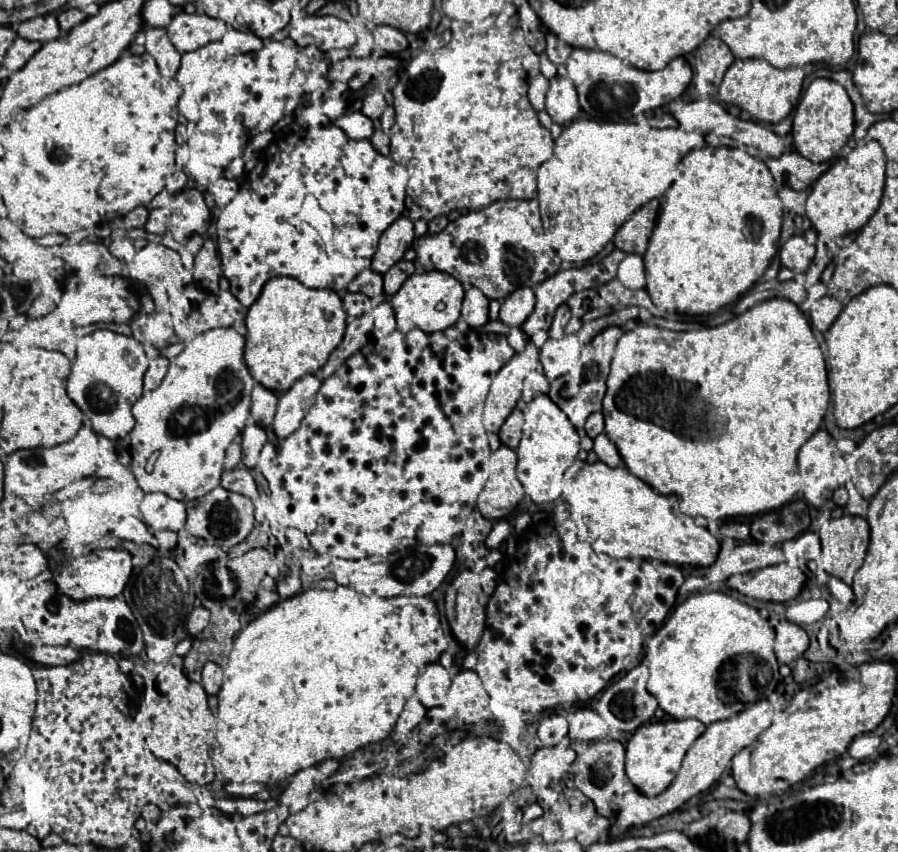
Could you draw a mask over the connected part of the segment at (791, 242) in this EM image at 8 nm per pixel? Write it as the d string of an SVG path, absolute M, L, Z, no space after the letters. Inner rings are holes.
M793 233L781 245L779 257L781 257L783 265L787 265L793 271L807 271L809 263L815 257L815 245L809 245L805 235Z

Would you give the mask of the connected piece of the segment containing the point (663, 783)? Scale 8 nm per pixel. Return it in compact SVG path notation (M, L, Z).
M671 719L641 725L625 749L625 777L645 797L655 797L665 791L677 777L683 759L693 745L693 741L705 733L705 725L697 719Z

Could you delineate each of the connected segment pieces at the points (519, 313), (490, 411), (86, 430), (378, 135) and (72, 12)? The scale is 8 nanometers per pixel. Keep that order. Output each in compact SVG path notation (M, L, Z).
M531 287L517 289L501 305L501 319L507 325L521 325L535 307L535 291Z
M515 353L515 357L511 357L511 361L507 361L499 373L495 373L483 411L487 431L499 431L503 421L517 407L523 393L523 381L529 371L531 359L527 359L523 353Z
M83 425L79 433L65 443L55 447L37 447L37 449L19 449L11 453L5 461L5 491L19 495L23 499L43 501L43 497L51 497L75 479L93 477L97 473L97 449L99 439L89 425Z
M377 129L373 135L371 135L371 145L383 153L383 155L389 155L389 135L383 131L383 129Z
M67 9L67 11L63 11L59 15L59 25L61 25L63 31L71 31L75 25L83 23L85 19L87 19L85 11L81 11L81 9Z

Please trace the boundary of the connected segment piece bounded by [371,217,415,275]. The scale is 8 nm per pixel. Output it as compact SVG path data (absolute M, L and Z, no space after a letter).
M399 217L393 225L389 225L383 231L383 237L379 241L377 253L371 261L371 269L379 275L387 273L405 253L405 249L415 241L413 223L407 217Z

